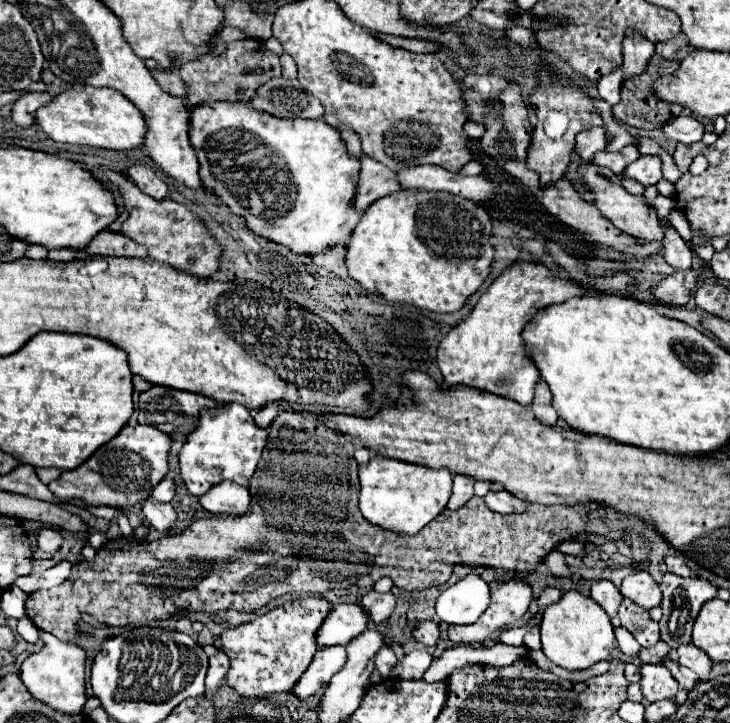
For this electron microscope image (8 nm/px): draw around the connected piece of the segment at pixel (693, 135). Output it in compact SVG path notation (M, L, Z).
M676 116L676 120L668 120L668 124L664 124L662 132L666 138L672 138L682 144L692 144L700 142L704 134L704 124L694 116Z

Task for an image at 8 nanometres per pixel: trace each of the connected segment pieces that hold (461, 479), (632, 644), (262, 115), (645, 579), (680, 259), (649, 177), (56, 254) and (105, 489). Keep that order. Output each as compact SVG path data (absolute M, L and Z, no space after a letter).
M456 474L454 476L454 490L448 500L448 508L456 510L456 508L464 506L472 496L474 496L474 480L464 474Z
M616 628L616 642L618 642L618 648L626 654L626 656L636 656L638 650L640 650L640 644L636 642L636 638L632 636L632 632L628 632L626 628Z
M212 102L212 104L200 104L196 108L192 108L190 112L190 140L192 146L196 150L198 162L200 162L200 178L204 188L212 190L228 208L230 212L242 216L246 220L246 226L262 236L268 238L272 242L278 242L286 248L290 248L294 254L316 254L320 250L326 250L328 246L334 244L348 244L348 238L352 234L352 230L356 228L356 224L360 222L360 214L352 212L352 202L354 202L354 194L356 194L356 184L358 184L358 172L360 172L360 160L358 158L350 158L346 154L346 146L340 138L340 132L336 128L332 128L330 124L326 124L324 120L304 120L304 118L276 118L268 112L260 112L250 108L248 104L236 104L236 102Z
M646 570L626 576L622 580L620 592L622 592L622 596L630 598L632 602L636 602L638 606L642 606L646 610L660 606L660 600L662 600L662 592L660 592L658 584L654 582L654 578Z
M658 218L660 226L664 228L664 240L662 240L662 256L664 260L676 268L676 270L686 270L692 266L692 250L686 246L682 236L672 228L664 218Z
M640 156L632 166L624 170L624 176L640 182L642 186L658 184L660 180L660 158L658 156Z
M64 248L64 250L50 250L48 260L54 260L54 262L72 262L76 256L78 256L76 250Z
M124 426L118 436L98 448L82 466L62 472L62 476L48 484L52 494L60 500L84 500L90 506L126 508L142 504L150 498L156 484L168 472L168 450L172 438L152 426Z

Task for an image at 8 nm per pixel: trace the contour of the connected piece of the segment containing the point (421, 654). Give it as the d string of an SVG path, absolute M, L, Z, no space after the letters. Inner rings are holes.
M414 650L408 652L404 656L404 660L400 660L394 666L394 676L402 678L402 680L422 680L424 672L430 668L432 664L432 656L426 650Z

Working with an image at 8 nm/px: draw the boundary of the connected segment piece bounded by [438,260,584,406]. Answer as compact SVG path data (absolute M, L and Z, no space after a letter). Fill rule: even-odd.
M518 260L516 264L506 268L502 272L502 276L496 278L494 284L480 296L472 314L462 324L454 326L444 336L444 340L440 342L440 346L438 346L438 366L440 366L440 372L444 376L444 384L446 386L452 386L452 384L474 386L478 390L500 394L502 398L510 398L510 400L514 400L522 406L530 406L540 374L526 354L526 348L524 348L524 342L522 342L522 336L520 336L522 328L538 312L538 308L546 308L546 306L552 306L556 302L566 302L568 298L580 296L580 294L584 294L584 290L576 282L562 280L558 274L552 274L550 270L546 270L540 262Z

